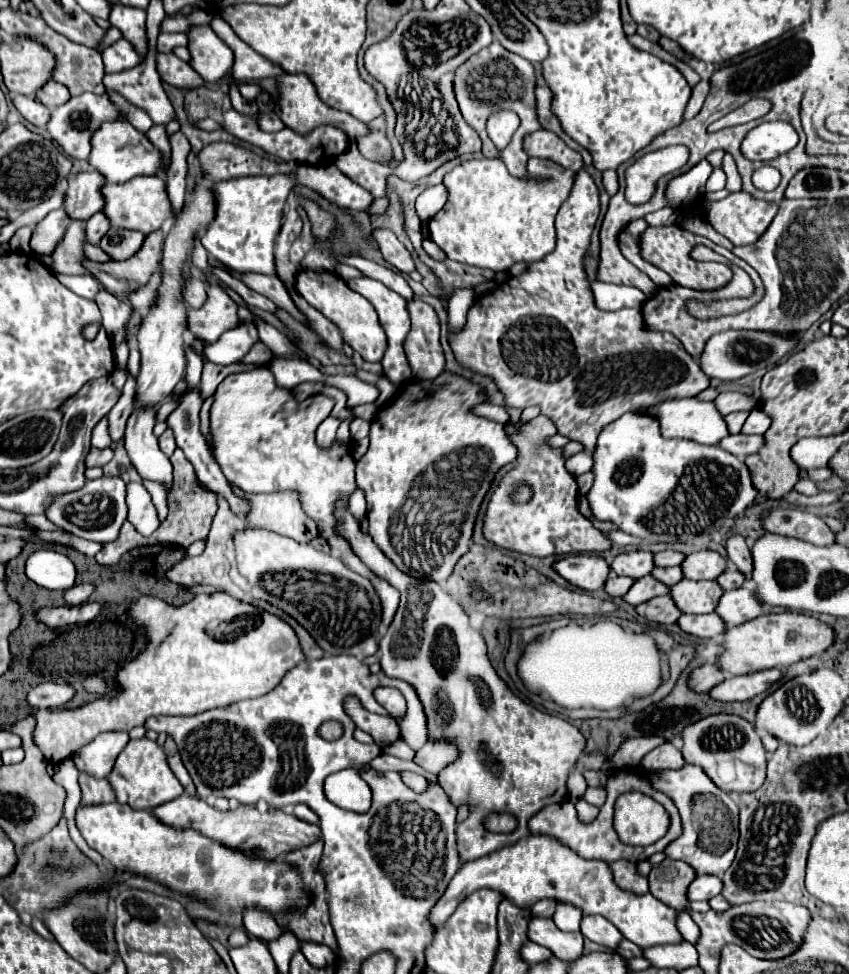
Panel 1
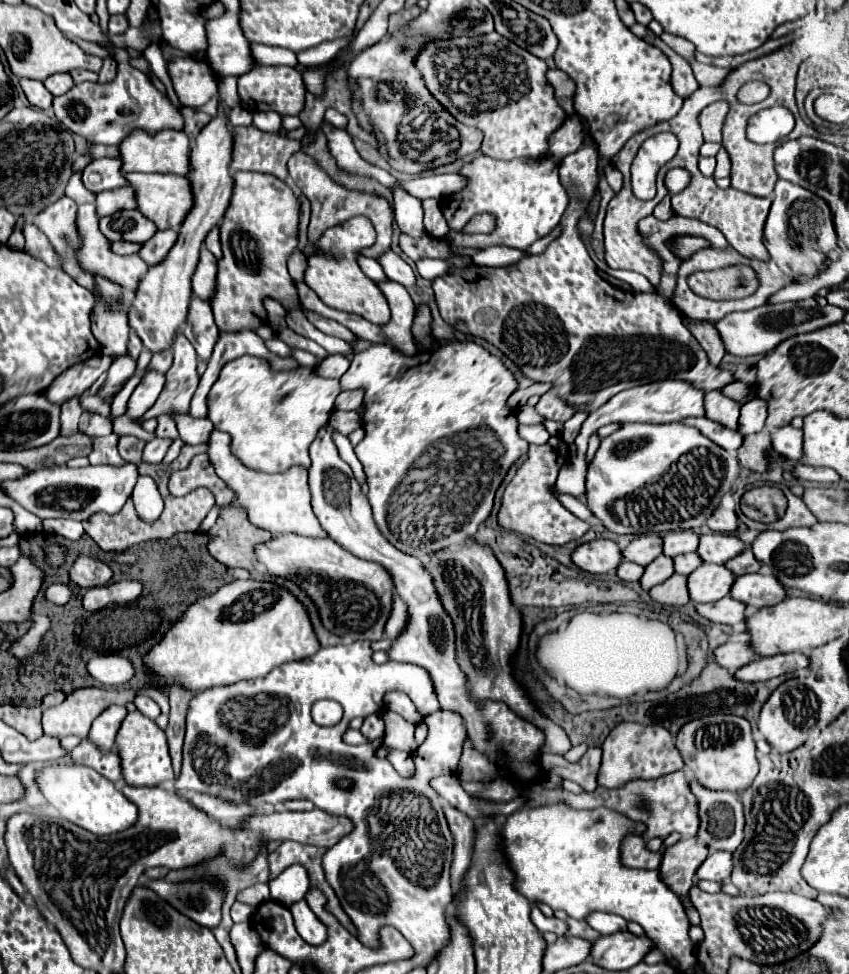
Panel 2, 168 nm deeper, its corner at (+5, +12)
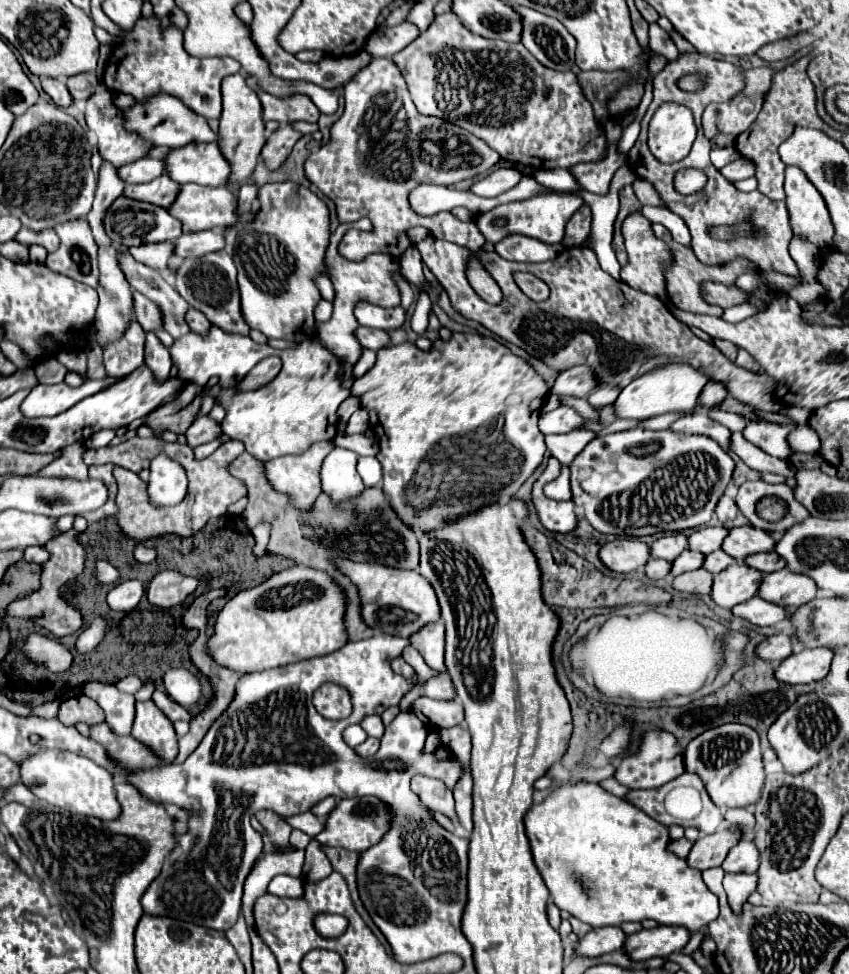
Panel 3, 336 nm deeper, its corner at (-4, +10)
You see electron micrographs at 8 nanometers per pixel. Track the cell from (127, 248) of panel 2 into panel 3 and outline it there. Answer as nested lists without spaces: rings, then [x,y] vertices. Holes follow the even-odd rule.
[[[160,242],[160,244],[142,244],[136,248],[130,248],[134,258],[146,266],[152,266],[156,270],[166,270],[170,258],[174,256],[174,244],[172,242]]]

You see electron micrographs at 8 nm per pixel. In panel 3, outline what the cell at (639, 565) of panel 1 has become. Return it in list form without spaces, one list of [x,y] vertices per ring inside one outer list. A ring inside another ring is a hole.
[[[670,534],[662,536],[650,546],[650,552],[654,558],[664,558],[664,560],[676,560],[684,550],[688,548],[688,536],[686,534]]]

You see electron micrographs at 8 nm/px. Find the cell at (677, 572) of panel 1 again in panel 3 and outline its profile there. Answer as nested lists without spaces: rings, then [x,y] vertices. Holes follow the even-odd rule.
[[[716,550],[716,552],[712,552],[712,554],[706,556],[704,568],[706,568],[706,570],[712,570],[712,574],[718,574],[718,572],[722,572],[724,568],[732,566],[734,562],[736,562],[736,560],[734,560],[732,556],[728,556],[724,550]]]

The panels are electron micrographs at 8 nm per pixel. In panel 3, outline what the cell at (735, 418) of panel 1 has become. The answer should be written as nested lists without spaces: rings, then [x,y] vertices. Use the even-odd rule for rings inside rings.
[[[708,380],[706,386],[702,388],[698,400],[704,406],[704,410],[712,410],[716,406],[716,402],[720,402],[720,398],[726,398],[726,396],[728,396],[728,392],[726,392],[726,388],[724,388],[722,382]]]

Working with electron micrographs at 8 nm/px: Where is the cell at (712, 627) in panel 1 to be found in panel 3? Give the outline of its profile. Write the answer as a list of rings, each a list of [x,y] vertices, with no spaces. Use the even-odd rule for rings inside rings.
[[[754,596],[748,602],[742,602],[740,606],[734,606],[732,612],[734,612],[734,616],[746,618],[756,626],[772,626],[776,622],[782,622],[782,620],[790,618],[790,614],[792,614],[790,608],[772,604],[768,600],[762,600],[760,596]]]

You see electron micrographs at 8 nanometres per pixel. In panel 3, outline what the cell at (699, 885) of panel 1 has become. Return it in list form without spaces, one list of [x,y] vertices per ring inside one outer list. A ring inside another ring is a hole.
[[[740,840],[730,852],[728,858],[722,862],[726,872],[756,872],[760,866],[760,852],[754,840]]]

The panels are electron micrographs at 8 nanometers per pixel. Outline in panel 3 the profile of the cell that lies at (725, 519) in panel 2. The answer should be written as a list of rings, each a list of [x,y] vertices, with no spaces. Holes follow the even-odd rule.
[[[722,496],[720,498],[720,502],[718,502],[718,506],[716,506],[716,516],[718,516],[718,520],[724,524],[724,522],[730,522],[730,520],[734,520],[736,518],[736,512],[738,512],[738,506],[736,506],[736,502],[730,498],[730,496]]]

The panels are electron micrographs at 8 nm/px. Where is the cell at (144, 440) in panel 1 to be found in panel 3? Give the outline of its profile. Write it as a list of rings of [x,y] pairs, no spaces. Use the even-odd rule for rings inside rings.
[[[154,332],[146,334],[146,344],[144,344],[144,364],[156,374],[156,378],[164,380],[170,376],[170,366],[172,358],[168,348],[156,338]]]

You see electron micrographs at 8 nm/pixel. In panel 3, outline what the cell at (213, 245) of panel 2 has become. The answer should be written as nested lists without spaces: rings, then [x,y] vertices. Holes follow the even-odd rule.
[[[244,184],[244,186],[240,186],[240,192],[238,192],[240,210],[250,210],[250,206],[254,204],[256,198],[258,198],[258,186],[256,184]]]

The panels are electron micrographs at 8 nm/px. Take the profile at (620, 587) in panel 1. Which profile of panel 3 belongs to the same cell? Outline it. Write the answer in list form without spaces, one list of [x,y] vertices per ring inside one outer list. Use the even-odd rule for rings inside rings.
[[[650,558],[648,560],[648,564],[646,564],[646,576],[650,578],[650,580],[660,580],[660,578],[666,578],[668,574],[670,574],[670,570],[672,570],[672,566],[670,566],[670,562],[666,562],[666,560],[660,560],[660,558]]]

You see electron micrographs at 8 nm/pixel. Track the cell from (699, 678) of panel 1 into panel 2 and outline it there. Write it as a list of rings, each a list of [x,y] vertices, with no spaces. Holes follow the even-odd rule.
[[[723,644],[719,648],[715,648],[713,652],[715,656],[715,662],[721,666],[721,668],[727,668],[727,670],[737,670],[745,664],[751,662],[753,658],[753,652],[749,648],[749,644]]]

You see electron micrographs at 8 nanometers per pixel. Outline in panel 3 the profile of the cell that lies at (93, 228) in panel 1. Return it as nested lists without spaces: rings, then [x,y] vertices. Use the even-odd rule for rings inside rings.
[[[160,176],[148,184],[136,184],[136,186],[126,186],[124,194],[128,198],[140,198],[144,202],[152,202],[164,208],[170,208],[180,192],[180,184],[174,182],[168,176]]]

